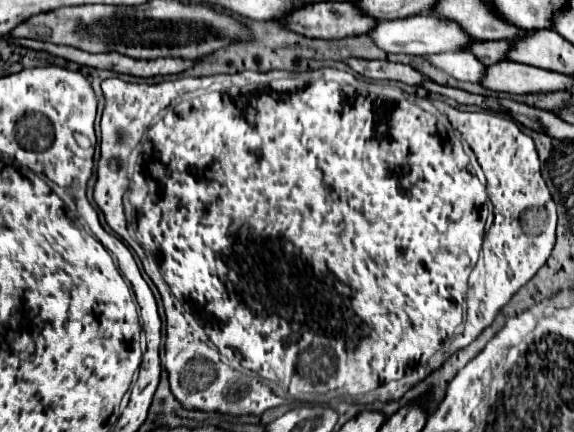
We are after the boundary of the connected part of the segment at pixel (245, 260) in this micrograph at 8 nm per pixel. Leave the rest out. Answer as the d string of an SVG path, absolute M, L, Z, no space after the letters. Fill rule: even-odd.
M331 67L301 73L272 70L264 73L238 72L238 74L217 74L204 77L188 76L179 77L175 80L163 80L162 82L158 82L158 84L124 82L124 80L120 80L119 77L112 77L102 82L102 92L104 92L104 98L106 98L106 106L104 106L104 114L102 114L102 122L100 122L100 128L102 128L102 146L100 146L102 156L100 156L100 162L98 162L98 180L96 180L96 186L94 186L94 202L96 202L98 208L104 212L108 226L110 226L118 236L126 236L126 240L130 240L130 234L128 234L128 230L126 230L126 216L124 216L123 204L123 196L126 190L130 188L130 202L132 202L134 212L136 212L136 214L134 214L134 216L136 216L134 240L138 240L138 244L142 244L146 250L154 252L154 258L156 258L158 264L160 264L159 271L157 263L150 263L143 249L136 252L144 266L144 270L151 277L152 282L156 284L156 288L160 290L160 296L162 296L162 302L164 302L164 310L166 310L166 370L168 370L168 374L170 374L170 388L172 388L172 394L174 394L174 396L180 400L180 404L186 406L186 408L218 410L218 412L224 412L224 414L236 414L236 416L240 416L240 414L262 414L264 410L271 409L272 406L279 406L290 402L323 405L329 404L332 400L342 399L346 400L346 402L364 402L364 404L368 404L368 402L374 402L374 400L400 398L400 396L402 396L406 390L410 390L418 380L426 378L432 370L436 370L436 368L444 362L446 356L450 356L450 354L456 352L458 348L468 346L484 328L488 328L488 326L492 324L492 320L496 318L496 314L500 312L500 308L502 308L502 306L540 270L540 266L548 260L548 256L550 256L550 252L552 252L552 248L554 248L554 240L556 240L556 236L554 236L554 232L556 232L556 204L554 204L554 200L552 200L552 196L550 196L550 192L548 192L548 186L546 186L544 178L540 176L540 160L538 160L538 154L536 154L534 140L532 140L530 136L526 136L526 134L518 128L518 124L516 124L514 120L510 120L508 116L502 116L502 112L492 112L490 110L462 112L462 110L456 110L456 108L452 108L452 106L448 106L448 104L444 104L444 102L438 102L438 100L436 100L435 107L432 100L429 98L421 98L416 95L406 96L406 92L400 90L398 86L394 86L394 84L378 84L378 82L368 84L364 78L357 77L350 71L344 72ZM160 112L166 112L166 114L164 114L156 124L152 124L152 120L154 120ZM144 134L146 134L146 142L144 142L142 164L138 166L138 170L134 172L134 176L132 176L132 180L130 180L128 176L128 158L132 150L141 143ZM462 140L466 140L466 142L470 144L472 152L478 156L480 168L486 170L486 178L488 178L488 184L486 184L486 186L482 186L480 180L476 178L476 172L474 172L474 168L470 166L468 156L464 154ZM488 198L490 198L490 202L494 204L494 222L492 222L493 220L491 219L489 220L490 223L488 222L488 224L485 225L489 215L489 209L486 203ZM184 308L194 314L194 318L198 320L198 324L200 324L200 326L204 328L204 332L208 334L210 342L212 342L222 354L226 354L228 358L232 358L232 360L236 360L236 362L242 364L240 370L234 368L234 366L230 366L230 364L224 364L224 362L220 360L220 352L218 352L218 350L210 348L206 342L202 342L202 340L198 340L198 338L194 336L192 326L190 326L188 320L184 318Z

